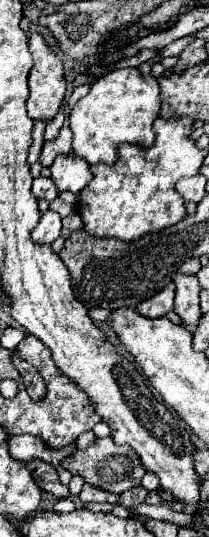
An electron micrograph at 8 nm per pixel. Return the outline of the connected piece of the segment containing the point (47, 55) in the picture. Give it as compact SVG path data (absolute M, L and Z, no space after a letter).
M40 34L30 36L30 54L34 66L30 70L28 116L32 120L50 122L58 114L66 94L62 62Z

